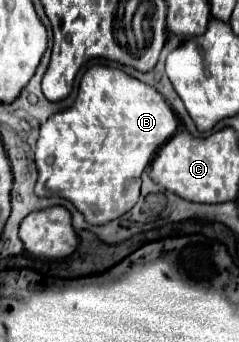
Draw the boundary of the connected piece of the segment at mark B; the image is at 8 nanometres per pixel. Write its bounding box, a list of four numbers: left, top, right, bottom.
[36,66,178,224]

